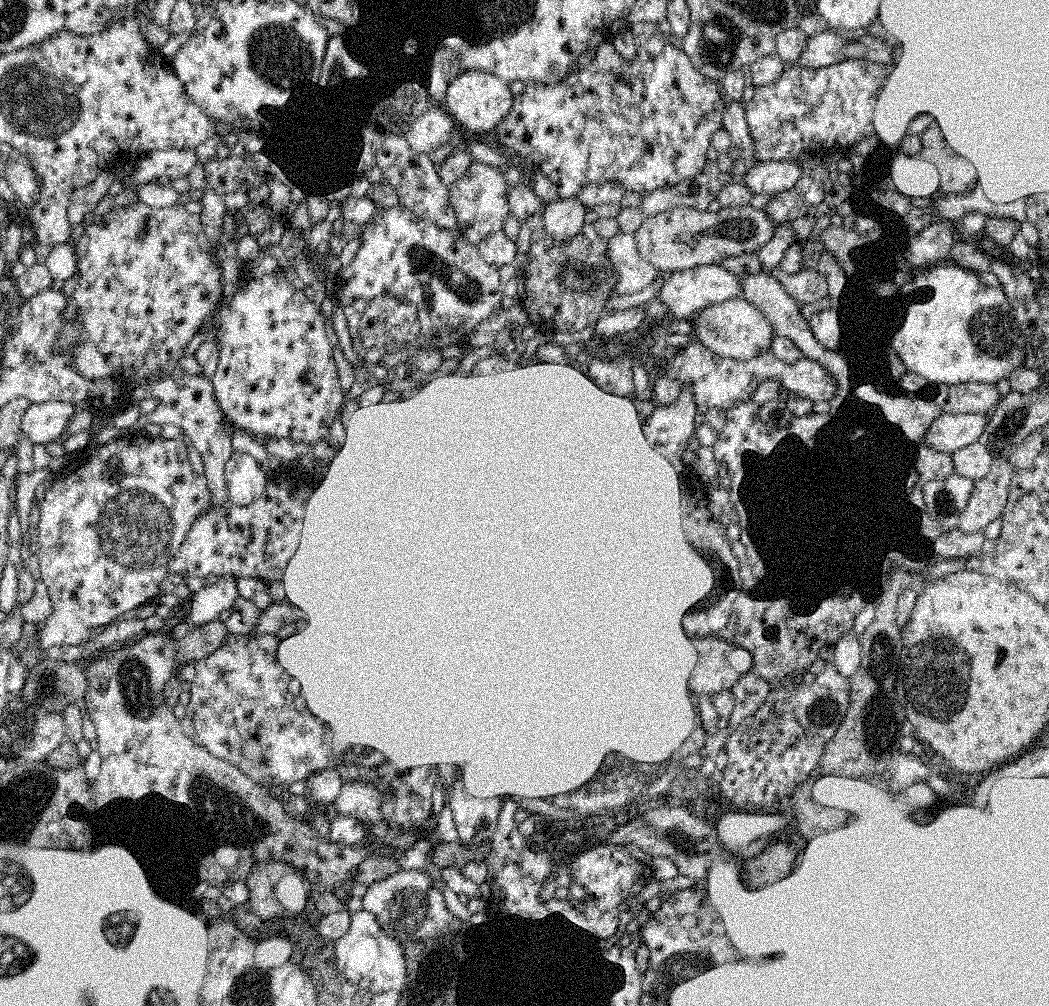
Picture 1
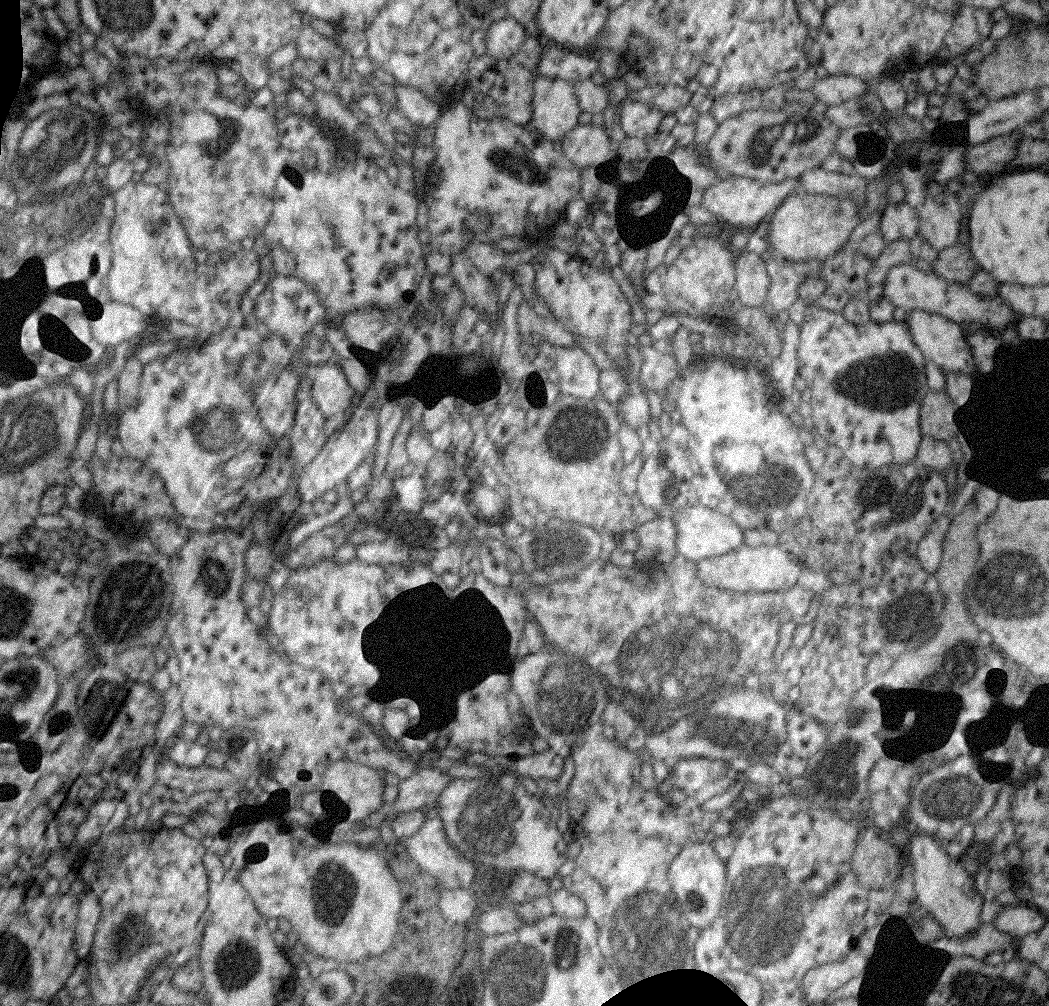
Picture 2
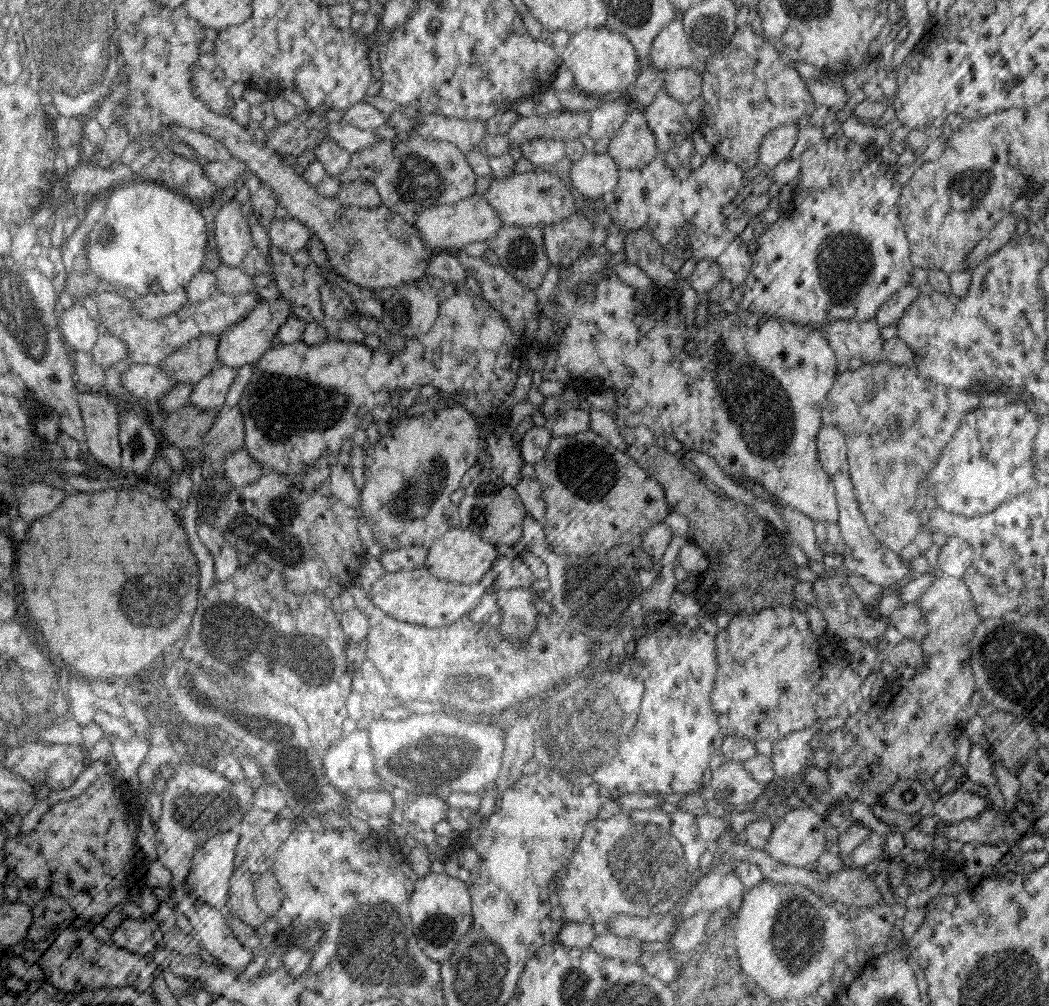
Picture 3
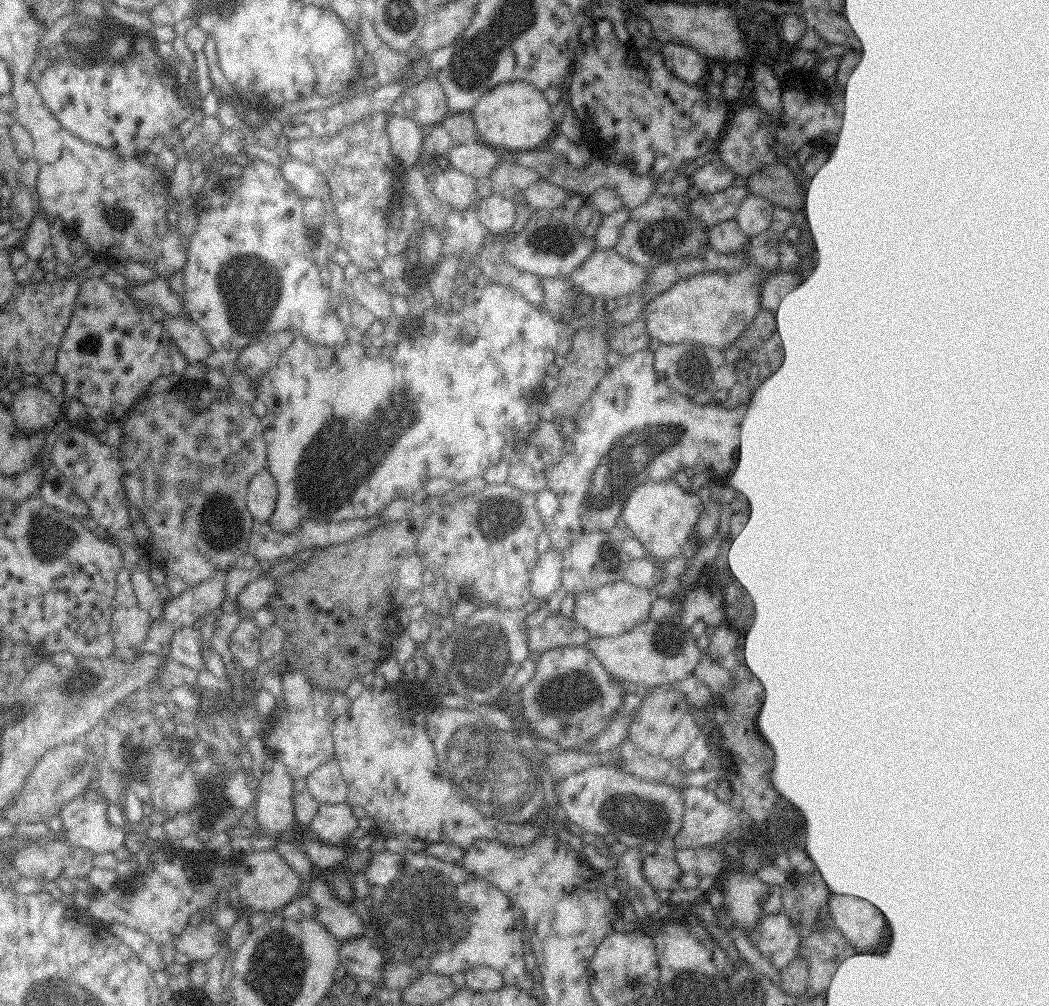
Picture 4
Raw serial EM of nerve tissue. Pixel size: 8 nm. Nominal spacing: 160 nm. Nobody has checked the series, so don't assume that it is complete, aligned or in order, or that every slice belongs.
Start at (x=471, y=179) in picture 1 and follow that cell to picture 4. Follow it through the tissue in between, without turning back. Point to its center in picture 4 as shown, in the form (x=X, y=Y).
(x=457, y=190)

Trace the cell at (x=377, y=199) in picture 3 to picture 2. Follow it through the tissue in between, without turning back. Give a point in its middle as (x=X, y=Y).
(x=818, y=181)

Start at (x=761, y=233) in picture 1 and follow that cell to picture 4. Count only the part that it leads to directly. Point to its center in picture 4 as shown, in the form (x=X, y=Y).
(x=661, y=231)

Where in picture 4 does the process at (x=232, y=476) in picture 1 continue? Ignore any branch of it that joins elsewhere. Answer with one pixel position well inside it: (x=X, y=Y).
(x=262, y=495)

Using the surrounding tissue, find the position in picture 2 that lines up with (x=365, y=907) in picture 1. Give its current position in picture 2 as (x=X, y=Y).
(x=449, y=811)

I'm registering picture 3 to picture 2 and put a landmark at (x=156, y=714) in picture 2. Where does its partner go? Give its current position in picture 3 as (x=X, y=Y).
(x=984, y=774)

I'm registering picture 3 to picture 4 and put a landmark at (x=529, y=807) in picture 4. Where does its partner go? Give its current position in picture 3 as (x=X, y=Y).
(x=550, y=755)

